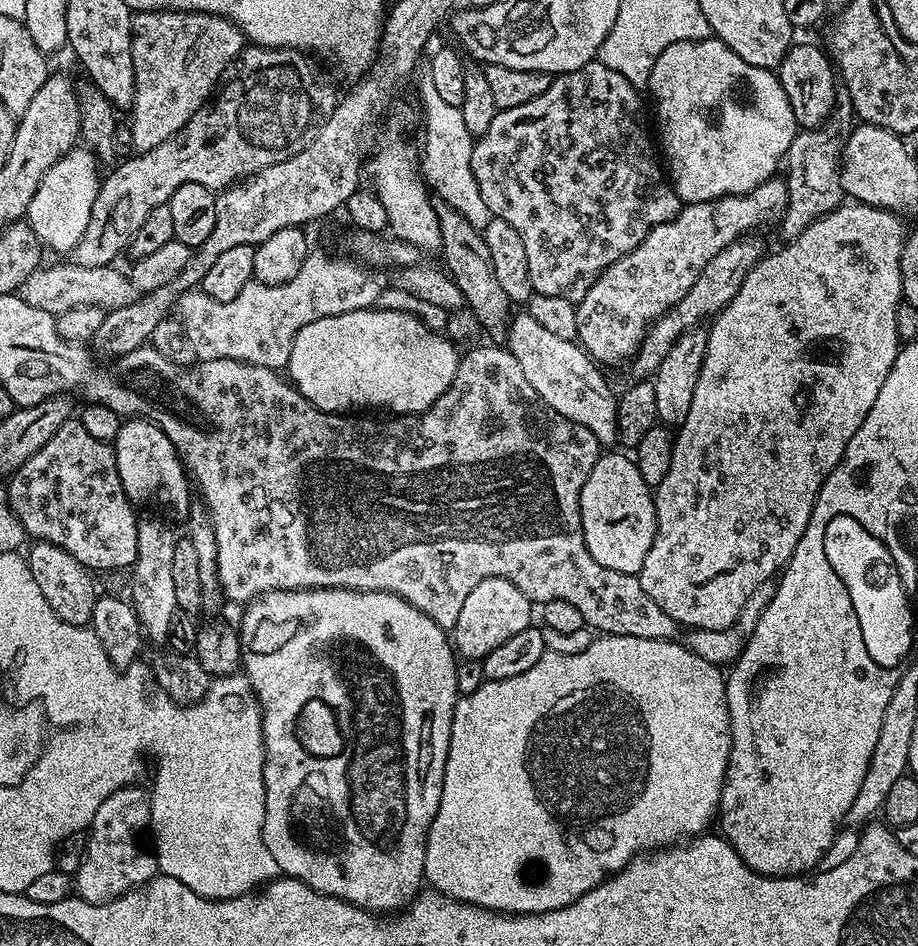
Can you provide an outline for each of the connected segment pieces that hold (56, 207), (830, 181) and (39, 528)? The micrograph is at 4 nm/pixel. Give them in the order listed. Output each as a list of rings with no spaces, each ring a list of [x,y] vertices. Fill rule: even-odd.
[[[84,146],[73,147],[42,178],[34,198],[30,199],[26,223],[45,249],[71,253],[72,247],[82,238],[90,222],[92,203],[100,189],[100,180],[96,176],[95,159]]]
[[[837,87],[836,101],[832,107],[832,114],[817,128],[806,128],[797,131],[790,142],[786,157],[788,173],[787,208],[779,221],[778,229],[783,241],[790,241],[802,234],[803,230],[817,218],[825,216],[840,206],[843,201],[843,188],[840,178],[840,161],[844,155],[844,144],[854,127],[854,113],[852,99],[843,87]]]
[[[68,419],[36,454],[12,473],[7,484],[10,506],[33,541],[45,540],[66,550],[66,554],[78,558],[84,568],[96,574],[112,572],[115,568],[128,570],[135,564],[138,550],[137,509],[124,493],[113,445],[86,434],[86,426],[82,426],[79,419]]]

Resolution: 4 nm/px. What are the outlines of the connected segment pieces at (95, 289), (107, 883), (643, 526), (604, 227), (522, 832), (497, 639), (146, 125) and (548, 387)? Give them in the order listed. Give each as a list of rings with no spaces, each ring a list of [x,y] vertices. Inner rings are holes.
[[[75,262],[67,263],[52,264],[49,268],[41,266],[30,273],[18,289],[20,299],[34,306],[34,310],[46,310],[53,314],[69,312],[75,308],[107,309],[121,299],[119,296],[123,294],[124,288],[126,289],[126,276],[123,271],[119,272],[116,266],[87,268]]]
[[[137,786],[118,789],[106,802],[98,806],[88,832],[88,849],[84,860],[74,874],[74,892],[79,899],[91,904],[105,904],[118,899],[158,875],[156,857],[151,851],[140,848],[140,831],[149,827],[152,819],[152,802],[147,791]]]
[[[620,452],[601,455],[590,470],[580,491],[580,529],[598,566],[635,576],[642,570],[642,562],[646,562],[646,554],[654,542],[656,502],[653,489],[638,474],[635,459]]]
[[[593,62],[573,72],[557,75],[546,94],[538,94],[538,98],[533,98],[531,102],[497,111],[494,122],[490,122],[490,130],[486,130],[486,134],[475,141],[470,163],[476,185],[482,194],[482,202],[490,206],[495,219],[510,222],[510,226],[518,230],[518,238],[522,238],[522,246],[526,246],[533,292],[551,294],[557,298],[566,298],[574,305],[579,304],[582,298],[586,298],[586,290],[610,265],[638,247],[642,238],[646,238],[646,234],[654,230],[654,226],[670,222],[680,213],[682,201],[666,179],[666,172],[658,159],[653,137],[652,140],[648,137],[648,124],[644,121],[644,104],[640,101],[640,96],[638,89],[626,82],[626,78],[618,74],[618,70],[610,70],[610,66]]]
[[[601,635],[593,639],[592,645],[582,654],[558,654],[545,651],[542,658],[526,674],[518,674],[518,678],[505,680],[485,680],[484,685],[478,690],[461,695],[456,701],[456,709],[452,712],[452,729],[450,730],[450,746],[442,778],[442,794],[440,795],[440,808],[436,812],[428,834],[424,837],[424,880],[442,896],[449,896],[452,900],[461,900],[463,904],[477,904],[479,908],[489,912],[502,912],[505,914],[523,914],[525,912],[549,912],[558,910],[562,906],[570,906],[582,894],[594,890],[613,872],[621,872],[635,856],[641,855],[645,850],[656,850],[661,846],[672,846],[685,838],[695,838],[705,831],[708,823],[713,823],[720,806],[720,791],[724,785],[724,774],[728,769],[728,755],[732,749],[732,731],[728,721],[728,703],[726,702],[726,676],[717,665],[698,658],[683,643],[676,644],[675,639],[651,640],[650,638],[634,638],[633,636]]]
[[[491,576],[478,582],[478,586],[466,594],[466,602],[462,602],[462,610],[458,610],[458,622],[454,629],[455,651],[466,660],[483,660],[490,650],[502,646],[502,642],[513,634],[529,628],[533,620],[533,601],[528,600],[526,594],[514,586],[514,582]]]
[[[142,12],[133,15],[132,18],[132,62],[134,64],[134,98],[130,115],[132,115],[132,144],[137,153],[149,152],[154,150],[154,146],[162,146],[162,142],[169,140],[171,136],[176,136],[190,122],[190,118],[200,108],[209,103],[210,97],[217,91],[221,83],[224,71],[233,67],[234,61],[244,51],[246,41],[240,27],[232,21],[227,20],[225,16],[211,16],[209,12]]]
[[[526,310],[511,317],[506,325],[506,347],[518,358],[526,382],[538,390],[538,394],[548,403],[553,412],[562,414],[578,426],[586,426],[602,446],[612,446],[616,438],[616,401],[600,374],[597,361],[593,360],[576,340],[558,338],[534,322]]]

